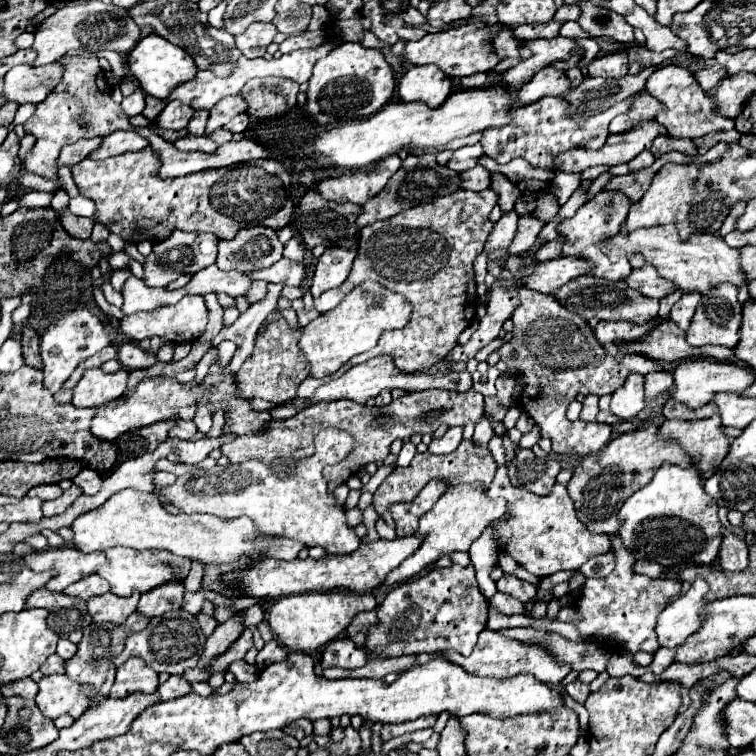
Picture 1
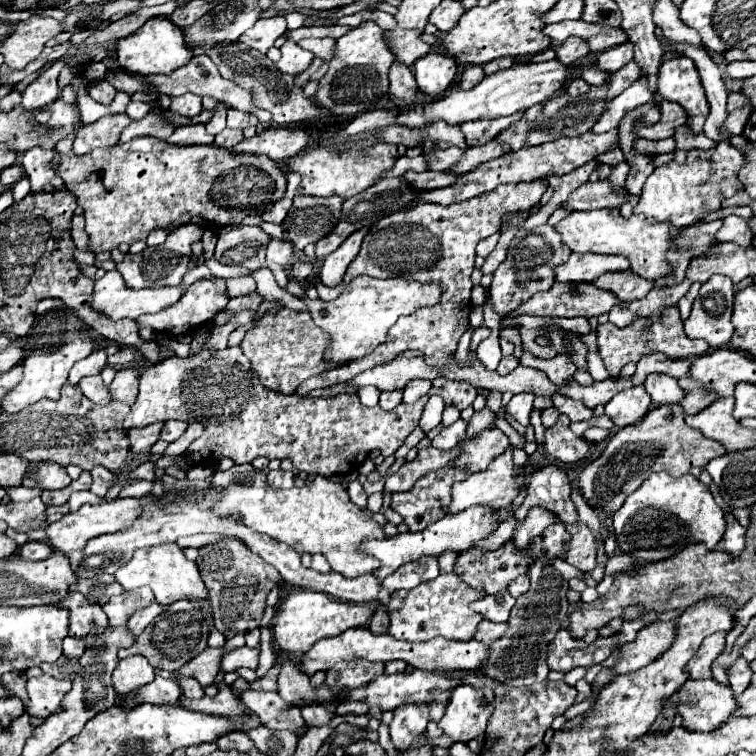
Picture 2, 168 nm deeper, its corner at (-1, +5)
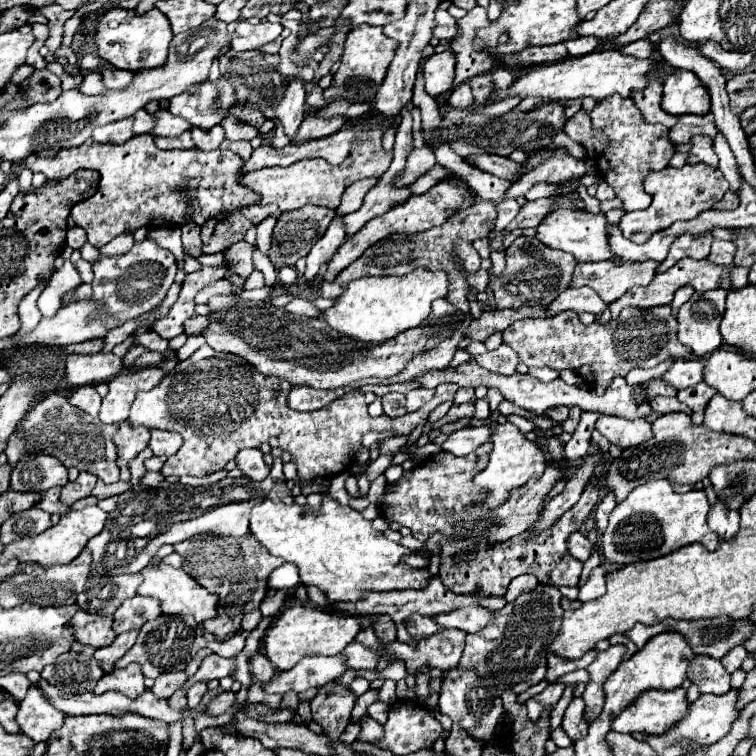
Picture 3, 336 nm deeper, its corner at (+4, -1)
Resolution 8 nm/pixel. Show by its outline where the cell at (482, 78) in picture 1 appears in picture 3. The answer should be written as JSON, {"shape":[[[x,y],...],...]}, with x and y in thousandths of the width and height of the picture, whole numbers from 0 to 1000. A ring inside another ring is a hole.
{"shape":[[[622,110],[606,112],[606,115],[598,120],[593,136],[595,136],[598,142],[603,142],[603,144],[619,144],[619,142],[624,142],[624,139],[627,139],[627,126],[624,126]]]}

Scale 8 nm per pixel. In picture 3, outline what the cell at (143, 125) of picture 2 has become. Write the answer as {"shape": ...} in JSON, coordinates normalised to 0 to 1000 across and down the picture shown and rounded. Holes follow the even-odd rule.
{"shape":[[[214,144],[204,149],[204,157],[206,157],[206,165],[204,165],[204,173],[198,176],[204,181],[233,181],[241,173],[254,171],[254,165],[249,160],[230,155],[230,152],[225,152],[222,147],[214,147]]]}

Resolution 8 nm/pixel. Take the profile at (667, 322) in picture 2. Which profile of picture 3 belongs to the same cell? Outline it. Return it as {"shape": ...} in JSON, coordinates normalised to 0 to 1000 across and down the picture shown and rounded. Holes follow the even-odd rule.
{"shape":[[[873,403],[873,406],[860,406],[860,409],[831,406],[823,411],[823,417],[815,425],[810,422],[799,430],[796,427],[770,430],[765,422],[765,414],[746,411],[746,414],[738,414],[735,419],[683,425],[664,443],[667,443],[667,454],[675,456],[685,467],[688,480],[693,480],[698,485],[728,485],[735,491],[743,491],[751,485],[759,493],[765,493],[775,507],[780,507],[788,517],[799,517],[807,509],[807,501],[812,501],[815,496],[828,496],[836,485],[857,488],[881,475],[913,475],[915,464],[910,464],[910,459],[905,459],[894,448],[894,433],[897,433],[897,427],[886,417],[886,403]]]}

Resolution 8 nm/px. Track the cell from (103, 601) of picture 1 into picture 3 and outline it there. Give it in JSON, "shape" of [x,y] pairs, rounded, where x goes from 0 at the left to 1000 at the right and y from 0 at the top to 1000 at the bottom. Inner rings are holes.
{"shape":[[[175,790],[169,795],[164,795],[153,808],[151,808],[151,824],[148,832],[151,837],[167,837],[175,832],[185,832],[193,821],[206,819],[212,813],[212,798],[206,798],[206,792],[196,792],[196,790]]]}

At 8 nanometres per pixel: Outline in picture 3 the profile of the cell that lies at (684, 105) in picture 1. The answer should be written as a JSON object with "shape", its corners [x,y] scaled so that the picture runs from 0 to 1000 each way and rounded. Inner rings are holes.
{"shape":[[[894,91],[878,107],[876,144],[889,152],[934,152],[939,147],[937,120],[915,94]]]}

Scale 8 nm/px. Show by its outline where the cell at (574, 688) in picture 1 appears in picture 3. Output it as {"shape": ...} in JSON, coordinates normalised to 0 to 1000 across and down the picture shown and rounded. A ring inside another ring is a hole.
{"shape":[[[759,922],[746,943],[743,964],[751,970],[754,978],[767,978],[767,972],[778,970],[778,954],[772,951],[772,938],[775,938],[772,933],[775,930],[767,922]]]}

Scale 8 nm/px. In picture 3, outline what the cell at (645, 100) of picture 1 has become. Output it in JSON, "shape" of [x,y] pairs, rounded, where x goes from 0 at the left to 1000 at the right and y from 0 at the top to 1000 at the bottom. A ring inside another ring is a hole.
{"shape":[[[939,149],[931,152],[931,155],[899,152],[897,163],[884,171],[884,184],[892,192],[902,192],[902,189],[910,189],[918,179],[942,181],[944,176],[947,176],[947,165],[944,165],[944,157],[942,157]]]}

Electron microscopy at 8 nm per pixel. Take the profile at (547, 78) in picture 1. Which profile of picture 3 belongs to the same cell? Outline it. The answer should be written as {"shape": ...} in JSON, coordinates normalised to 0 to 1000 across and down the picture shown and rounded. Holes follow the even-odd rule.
{"shape":[[[765,49],[765,52],[754,52],[746,57],[749,65],[751,65],[751,73],[775,73],[775,70],[783,70],[788,67],[791,62],[791,54],[786,54],[783,49]]]}

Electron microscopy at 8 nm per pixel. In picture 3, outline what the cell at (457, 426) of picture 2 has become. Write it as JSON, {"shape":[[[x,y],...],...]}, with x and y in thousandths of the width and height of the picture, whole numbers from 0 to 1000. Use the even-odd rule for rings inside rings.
{"shape":[[[619,565],[593,575],[593,581],[585,586],[585,594],[598,602],[619,602],[646,581],[648,581],[648,565]]]}

